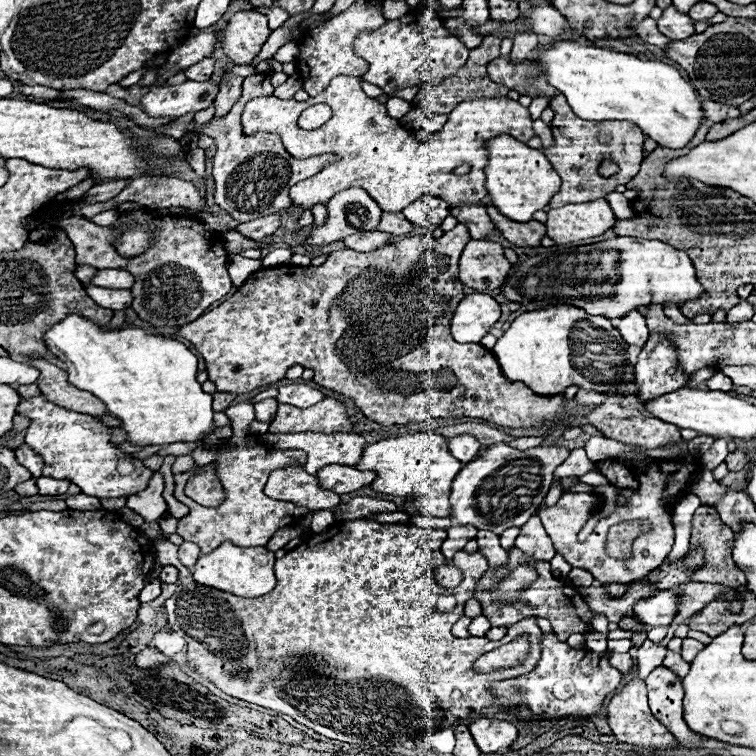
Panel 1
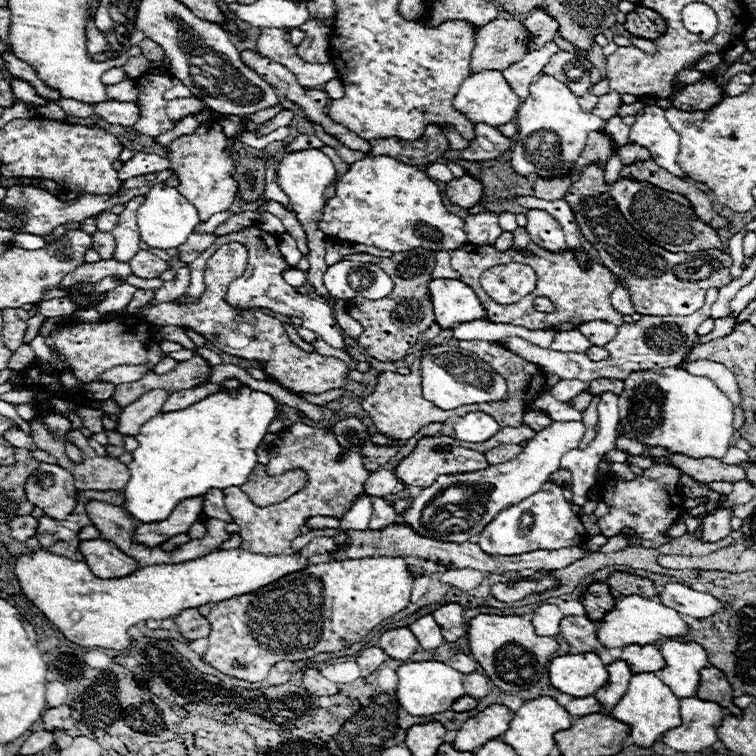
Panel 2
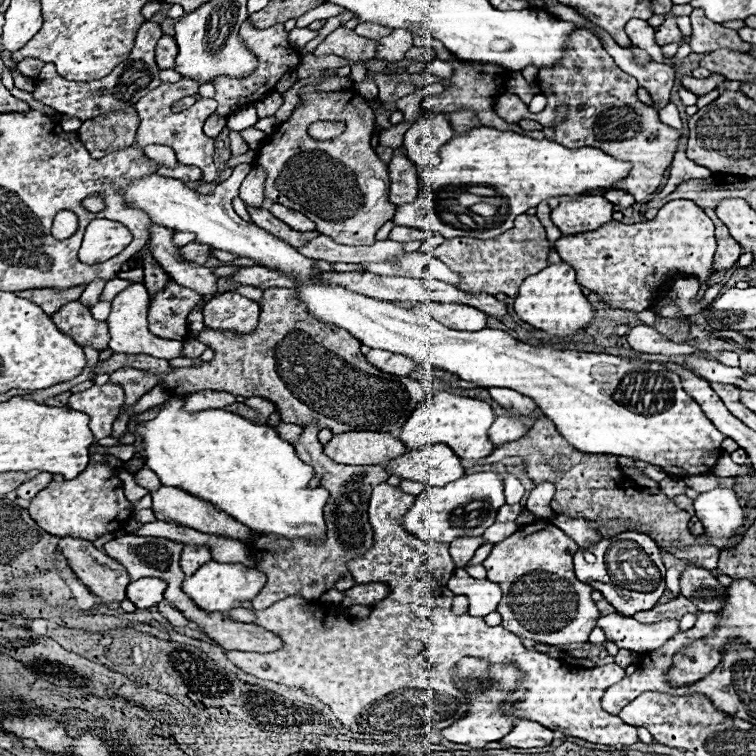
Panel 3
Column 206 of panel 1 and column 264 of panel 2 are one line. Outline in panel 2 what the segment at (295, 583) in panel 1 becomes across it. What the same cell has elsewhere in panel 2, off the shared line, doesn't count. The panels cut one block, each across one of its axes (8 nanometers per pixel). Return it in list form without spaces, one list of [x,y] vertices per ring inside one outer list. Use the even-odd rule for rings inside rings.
[[[360,558],[360,560],[334,560],[326,564],[312,564],[304,572],[288,574],[256,592],[234,596],[216,602],[208,614],[210,634],[204,662],[222,674],[248,682],[262,682],[270,668],[282,660],[308,660],[322,652],[346,650],[366,638],[382,620],[398,614],[410,602],[414,578],[408,574],[404,558]]]

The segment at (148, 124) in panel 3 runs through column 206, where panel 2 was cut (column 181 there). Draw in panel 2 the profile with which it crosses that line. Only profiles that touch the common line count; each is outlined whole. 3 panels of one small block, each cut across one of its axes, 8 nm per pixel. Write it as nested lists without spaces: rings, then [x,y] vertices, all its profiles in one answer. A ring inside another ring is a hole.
[[[174,98],[174,100],[168,100],[168,106],[166,106],[166,112],[168,116],[178,122],[180,118],[184,118],[186,114],[194,114],[194,112],[200,112],[204,106],[202,102],[194,100],[194,98]],[[216,120],[204,122],[196,132],[188,136],[180,136],[170,144],[170,170],[178,176],[180,186],[178,190],[188,198],[192,204],[196,204],[200,222],[206,222],[212,214],[224,212],[232,206],[236,198],[236,180],[232,178],[234,160],[228,156],[230,150],[226,146],[226,136],[222,134],[222,128]]]

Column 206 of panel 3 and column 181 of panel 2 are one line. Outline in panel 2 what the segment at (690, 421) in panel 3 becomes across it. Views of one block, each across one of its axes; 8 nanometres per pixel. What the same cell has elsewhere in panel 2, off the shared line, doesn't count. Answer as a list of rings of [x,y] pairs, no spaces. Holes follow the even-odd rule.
[[[156,184],[148,194],[146,202],[138,208],[138,232],[142,242],[146,242],[150,248],[158,250],[168,250],[168,248],[178,248],[186,242],[186,238],[194,232],[198,220],[198,210],[194,204],[190,204],[174,186],[166,184]]]

